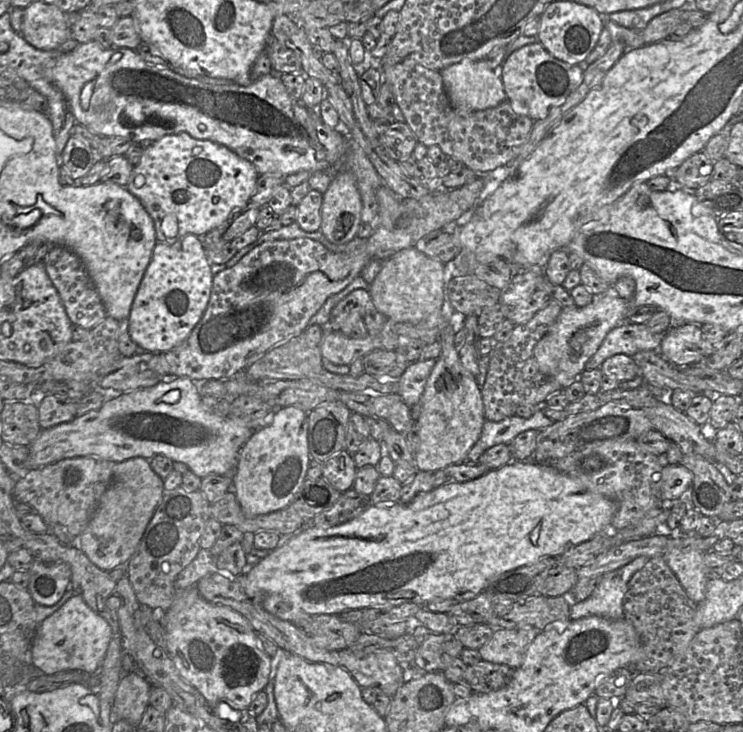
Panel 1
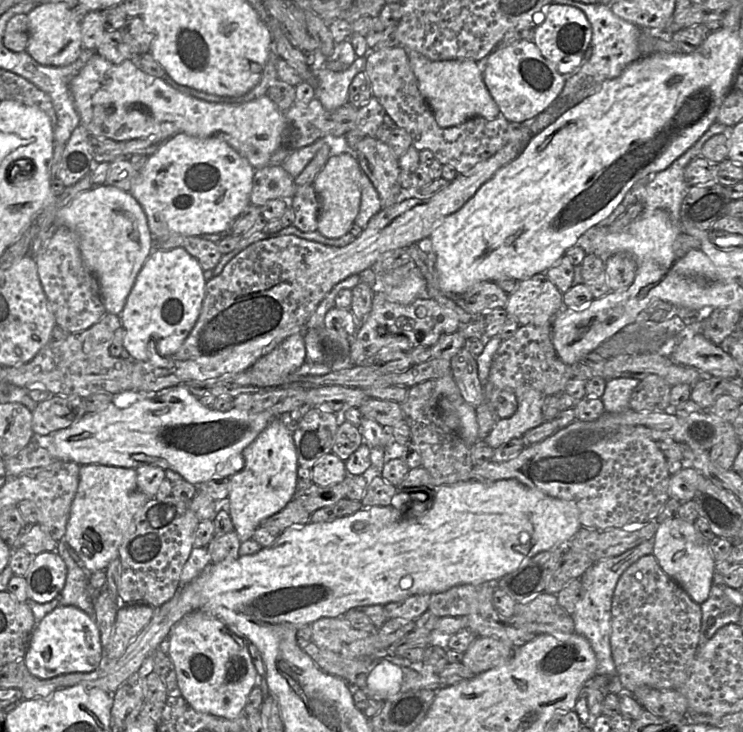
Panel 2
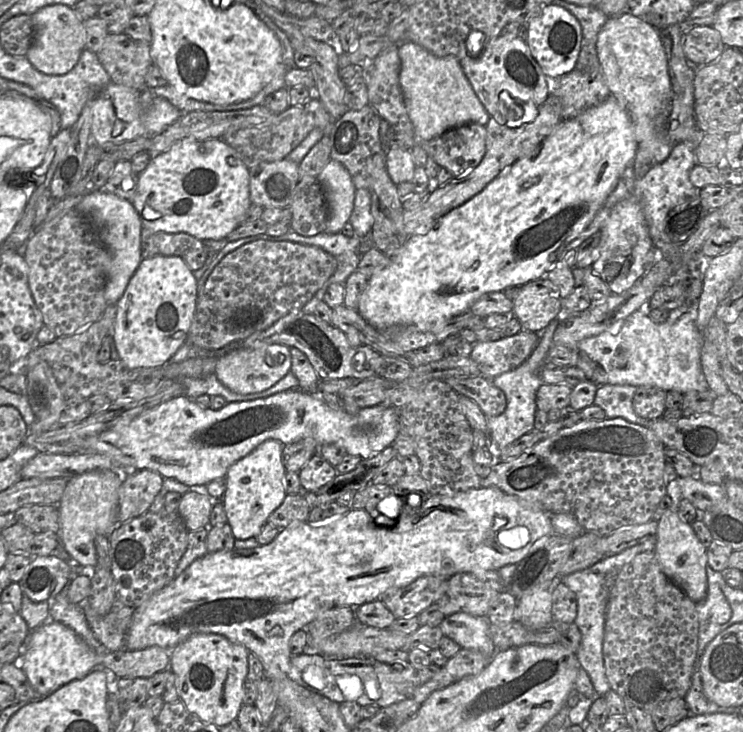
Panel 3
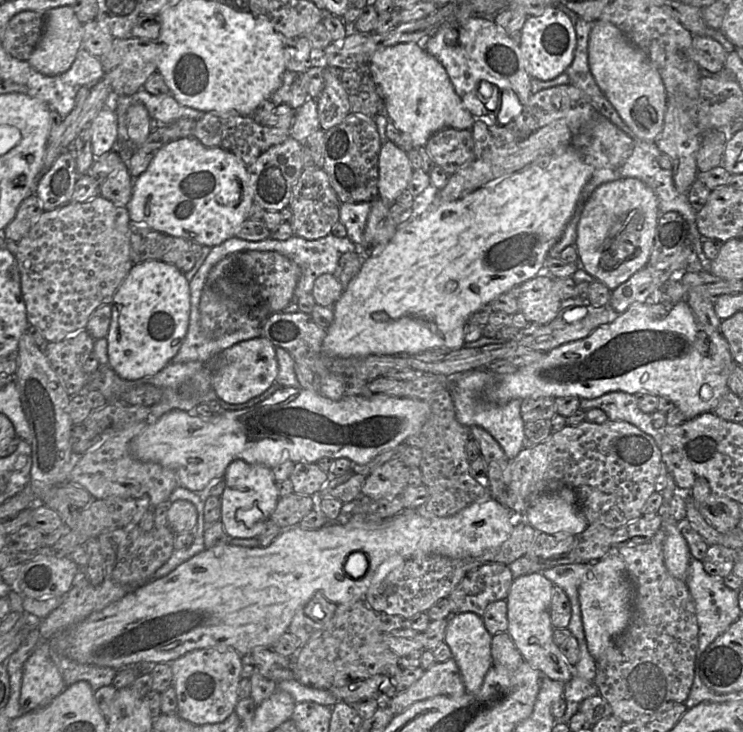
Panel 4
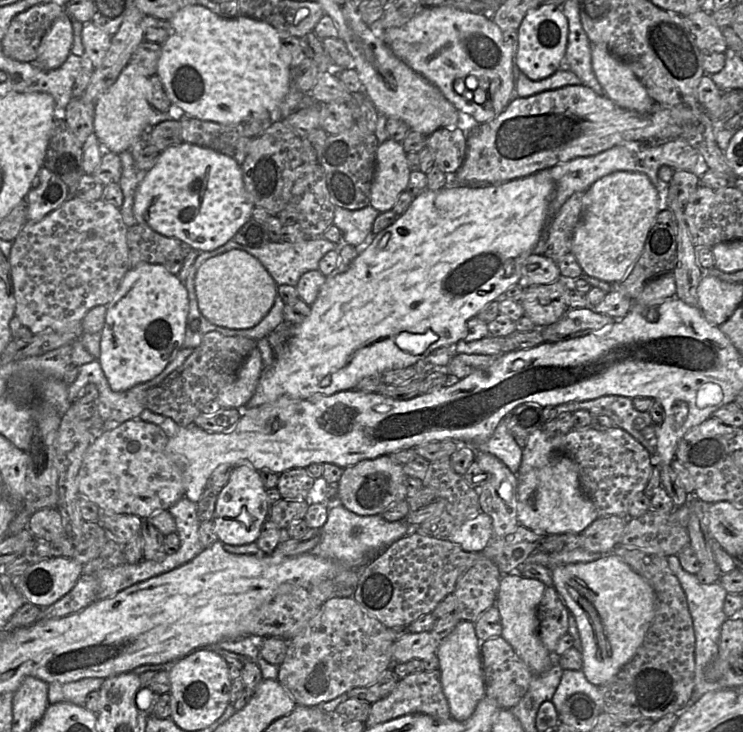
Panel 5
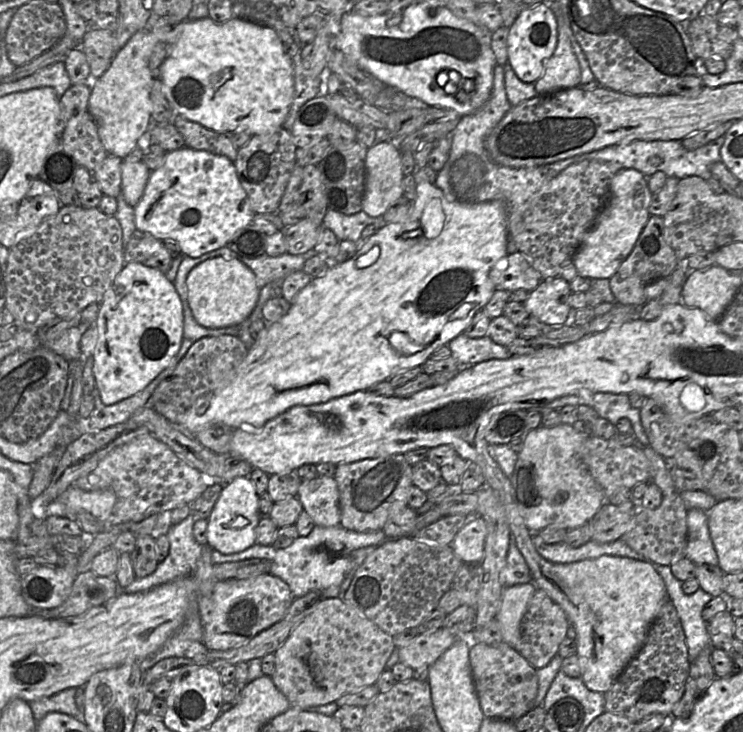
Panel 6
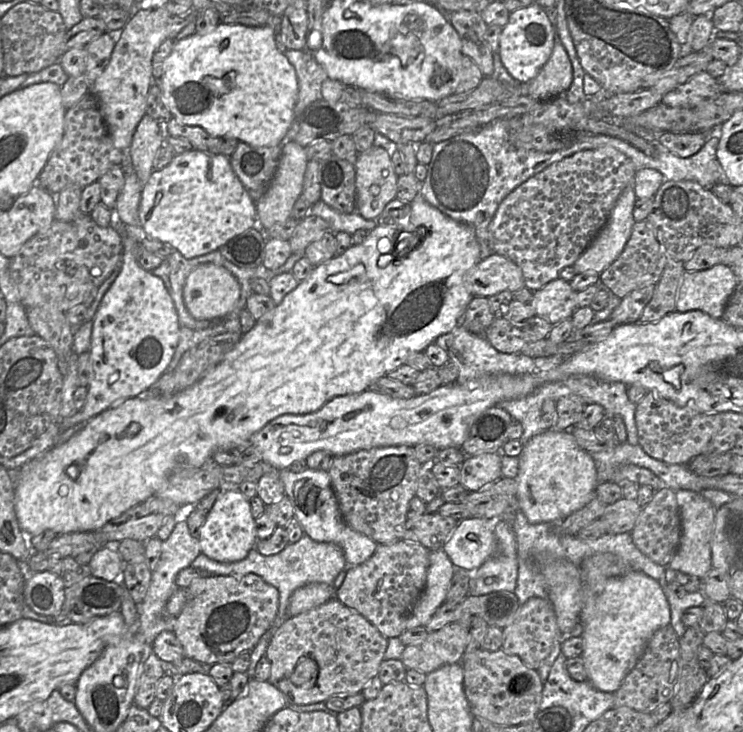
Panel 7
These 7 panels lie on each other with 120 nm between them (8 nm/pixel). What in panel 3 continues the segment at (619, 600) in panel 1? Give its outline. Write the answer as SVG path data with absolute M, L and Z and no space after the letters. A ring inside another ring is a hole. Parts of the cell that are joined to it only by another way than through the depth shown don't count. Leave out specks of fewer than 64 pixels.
M656 535L637 545L626 548L618 554L605 556L592 566L571 573L559 579L568 586L577 598L577 615L574 623L581 633L581 642L576 652L577 660L589 675L593 687L599 696L604 696L611 690L606 677L603 660L603 638L606 620L606 610L608 606L608 595L610 588L607 585L607 576L611 572L618 572L625 564L639 553L654 551L656 546Z

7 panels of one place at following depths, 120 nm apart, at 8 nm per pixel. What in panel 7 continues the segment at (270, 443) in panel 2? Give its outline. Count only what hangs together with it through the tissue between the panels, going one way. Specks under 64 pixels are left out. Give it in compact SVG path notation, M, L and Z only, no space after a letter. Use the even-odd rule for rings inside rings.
M239 489L221 491L206 516L198 539L201 552L212 560L222 563L243 560L258 540L250 500L246 499Z

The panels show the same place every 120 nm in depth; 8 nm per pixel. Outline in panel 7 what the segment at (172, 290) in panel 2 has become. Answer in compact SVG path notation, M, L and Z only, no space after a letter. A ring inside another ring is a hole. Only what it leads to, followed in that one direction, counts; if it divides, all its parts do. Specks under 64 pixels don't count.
M124 226L121 270L93 320L91 382L86 404L71 417L62 418L61 432L84 425L121 398L135 398L149 389L166 372L175 354L181 328L178 314L162 279L142 269L135 259L140 235L139 226Z

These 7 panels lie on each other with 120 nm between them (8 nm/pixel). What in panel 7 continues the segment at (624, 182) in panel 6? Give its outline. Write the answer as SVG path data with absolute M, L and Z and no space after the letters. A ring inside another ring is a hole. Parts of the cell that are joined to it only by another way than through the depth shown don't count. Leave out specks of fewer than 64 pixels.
M631 181L617 199L605 226L573 264L576 274L587 271L600 274L619 257L635 224L633 208L636 200Z

